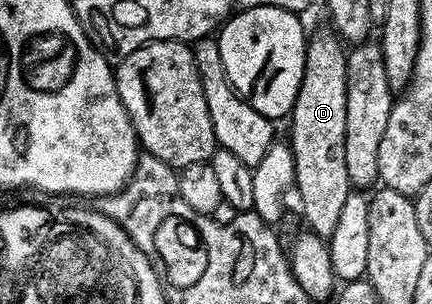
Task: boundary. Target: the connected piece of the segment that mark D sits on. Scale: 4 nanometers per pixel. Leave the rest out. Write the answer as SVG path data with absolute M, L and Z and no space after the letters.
M335 31L320 32L308 40L302 86L290 113L294 154L295 195L300 195L307 227L314 234L329 237L338 226L350 185L346 174L346 55L345 45Z

